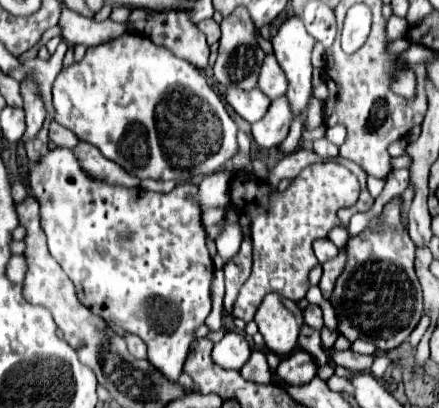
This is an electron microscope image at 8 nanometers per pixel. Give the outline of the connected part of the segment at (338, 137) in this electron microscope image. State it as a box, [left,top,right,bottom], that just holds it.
[326,125,346,145]

